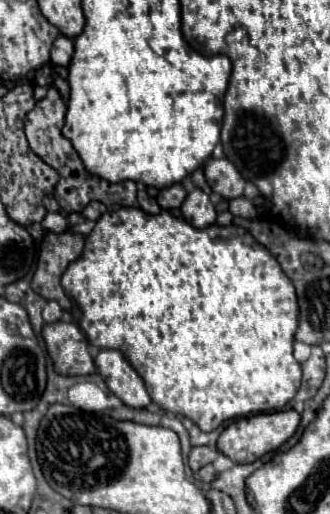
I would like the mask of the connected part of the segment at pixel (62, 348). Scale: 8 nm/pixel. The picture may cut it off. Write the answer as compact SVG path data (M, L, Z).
M56 321L44 325L42 337L46 341L48 355L54 361L54 369L60 375L90 375L96 371L88 351L88 339L78 325Z

